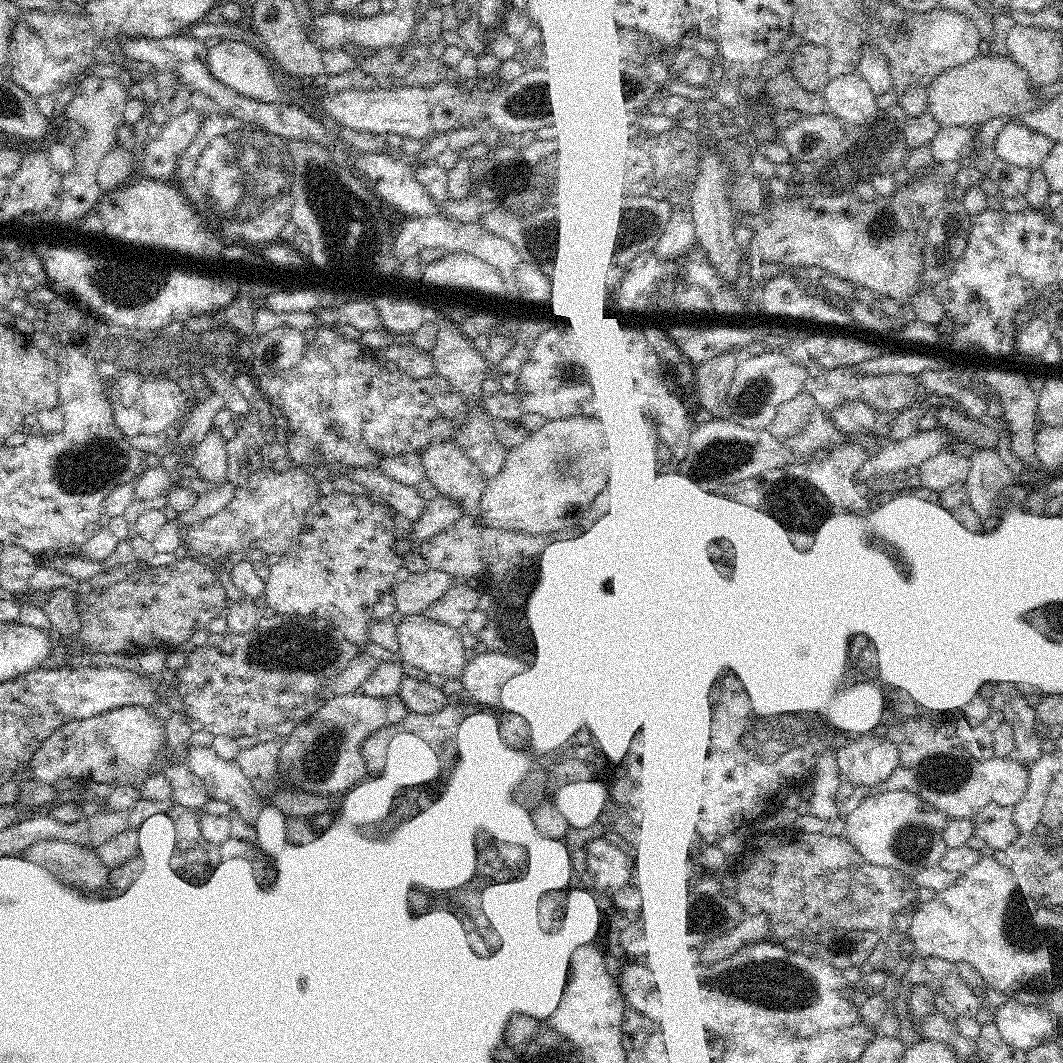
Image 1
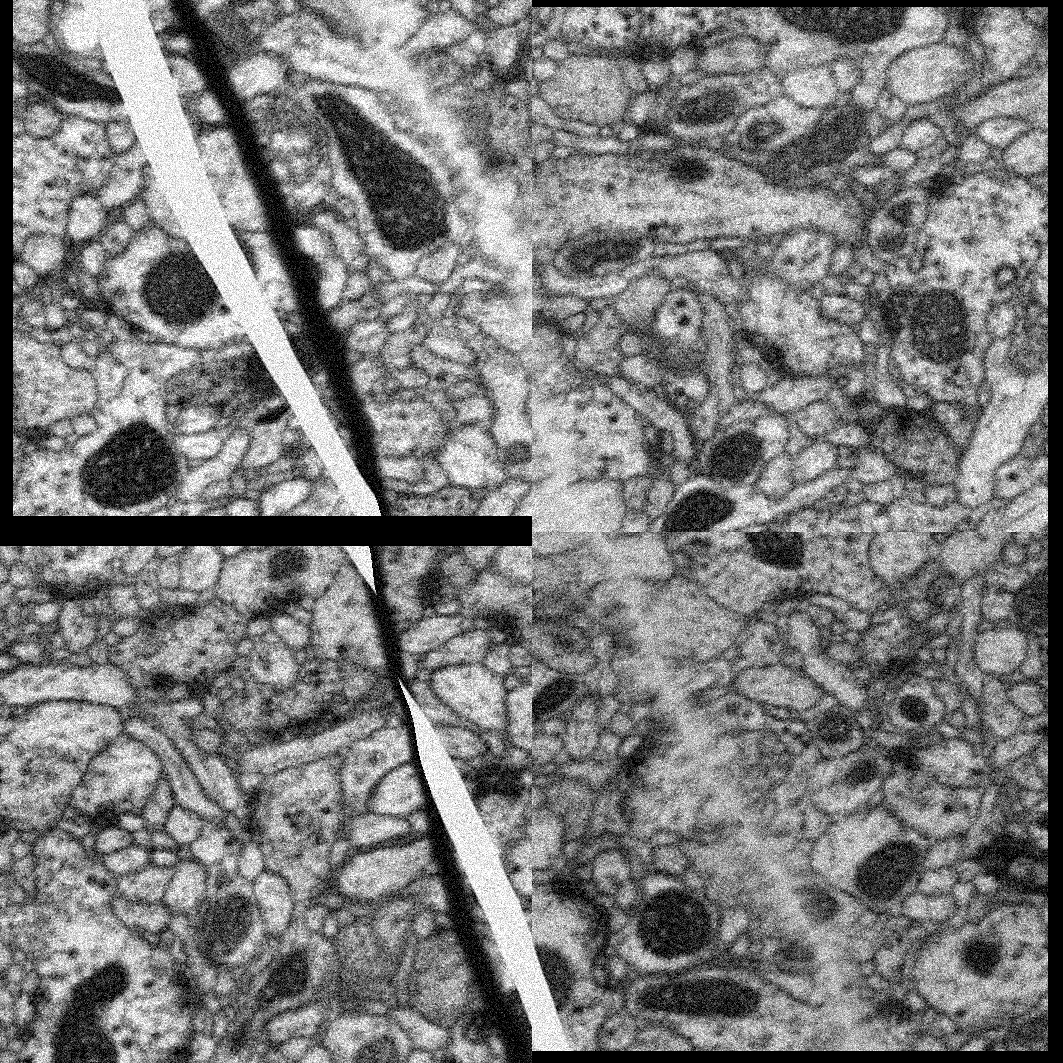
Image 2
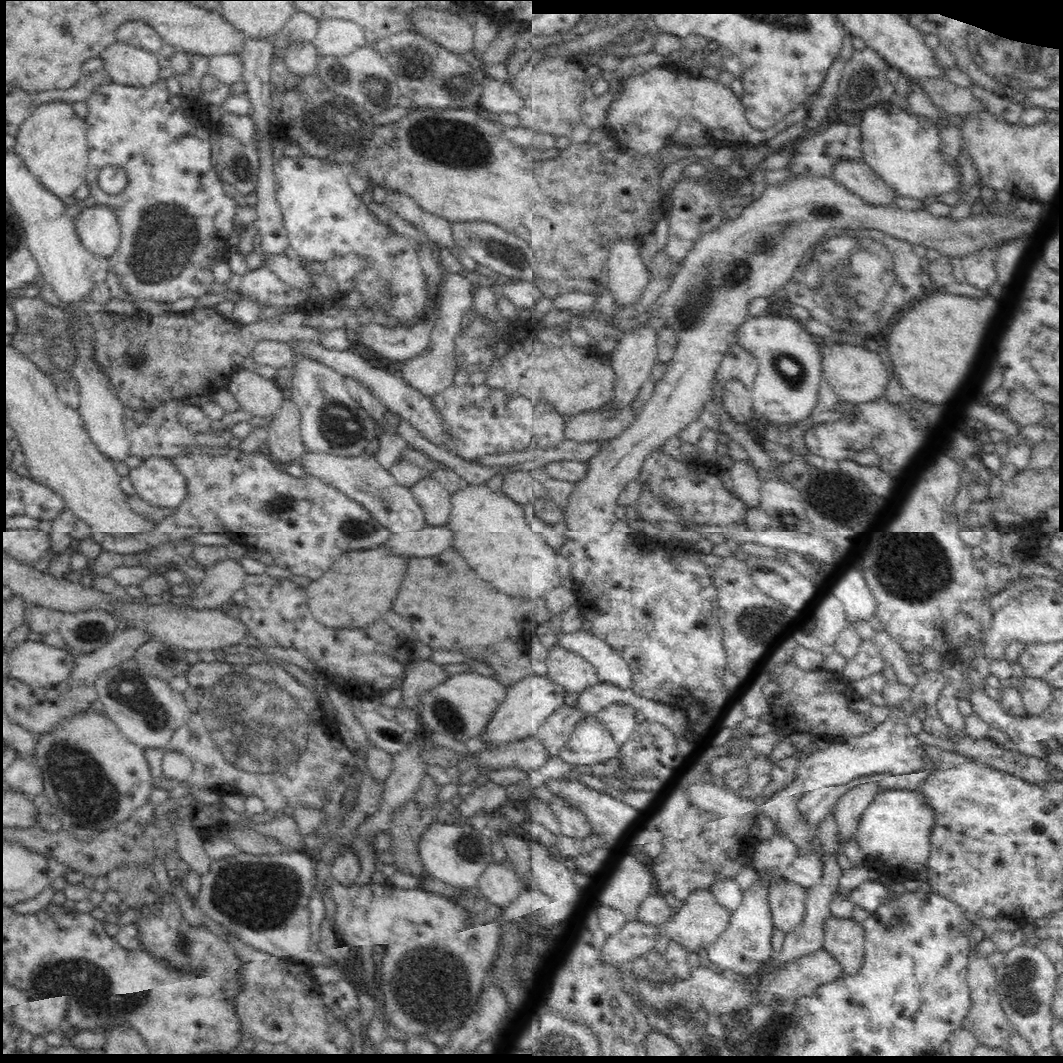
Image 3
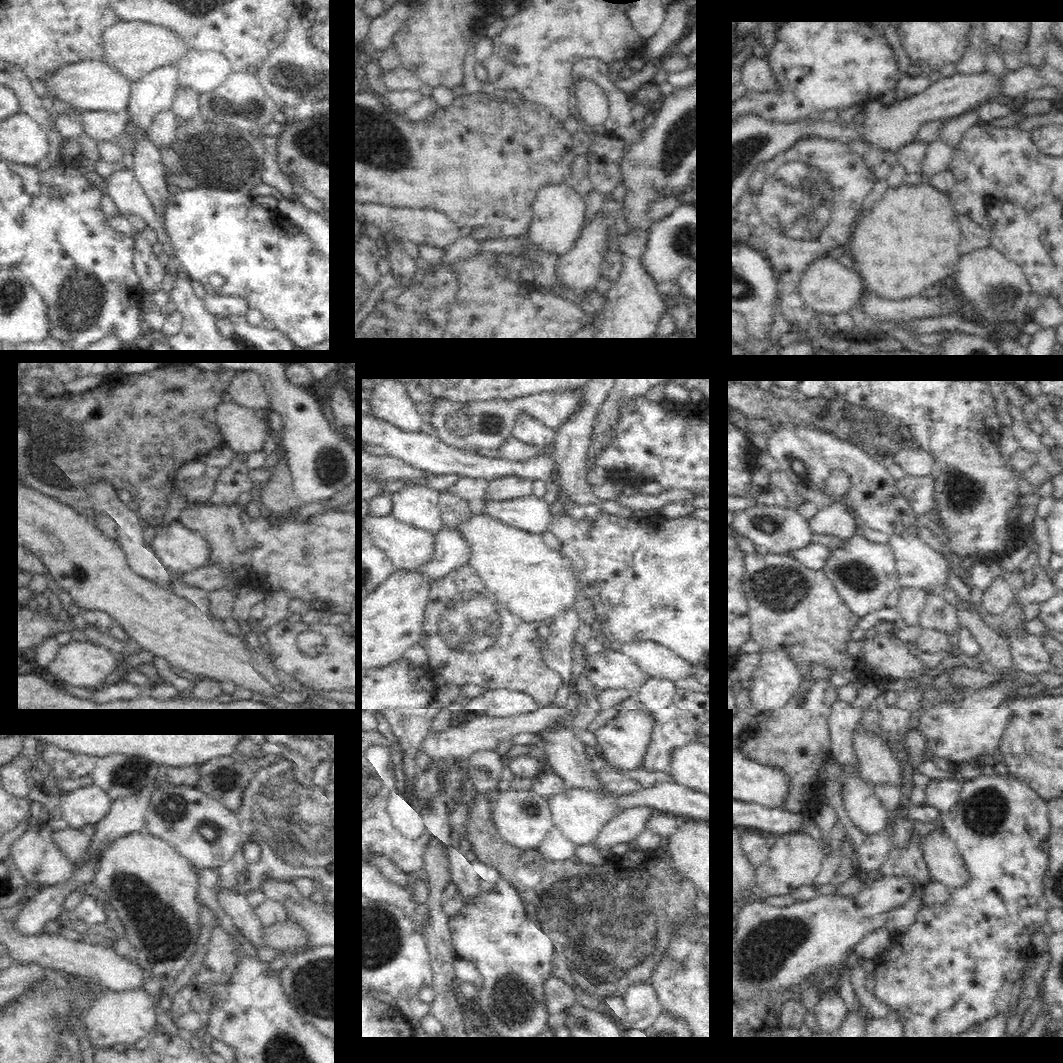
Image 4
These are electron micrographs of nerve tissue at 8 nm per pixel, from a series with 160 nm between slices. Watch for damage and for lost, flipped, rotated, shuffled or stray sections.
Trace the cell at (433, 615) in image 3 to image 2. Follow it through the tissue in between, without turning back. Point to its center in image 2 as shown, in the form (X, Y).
(526, 610)

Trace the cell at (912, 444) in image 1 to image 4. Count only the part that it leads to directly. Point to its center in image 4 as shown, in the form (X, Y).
(407, 548)

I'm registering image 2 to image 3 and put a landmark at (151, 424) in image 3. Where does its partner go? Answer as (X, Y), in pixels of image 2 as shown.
(908, 510)

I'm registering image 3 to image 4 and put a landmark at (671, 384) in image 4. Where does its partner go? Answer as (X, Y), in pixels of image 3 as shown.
(696, 433)

